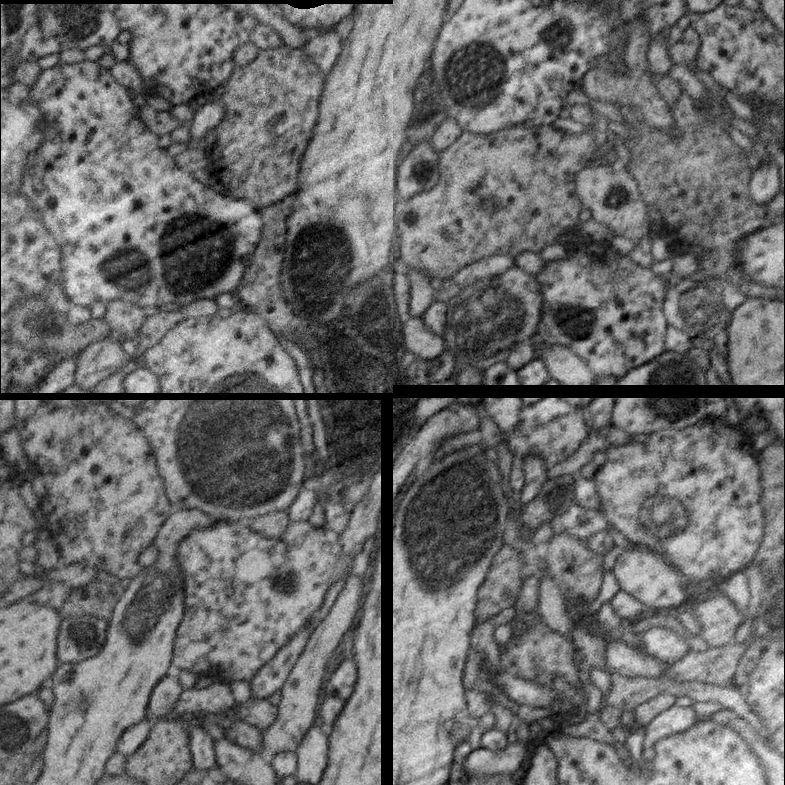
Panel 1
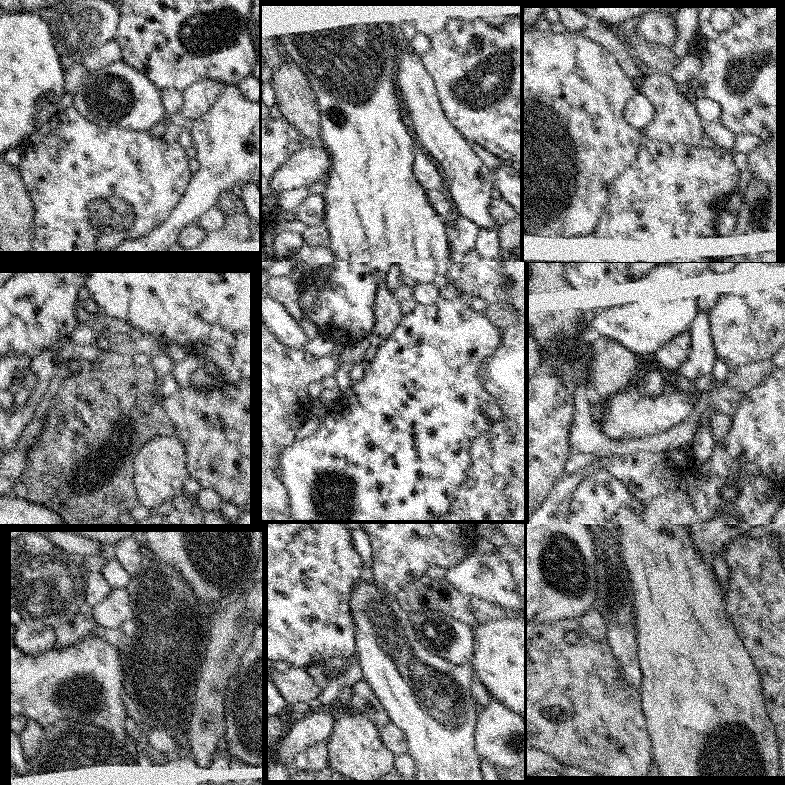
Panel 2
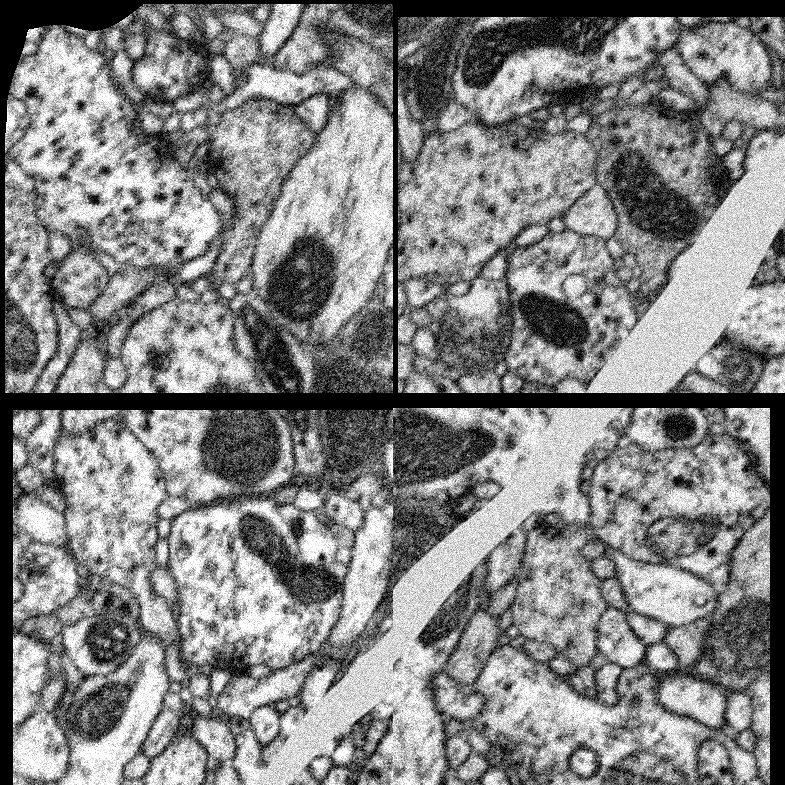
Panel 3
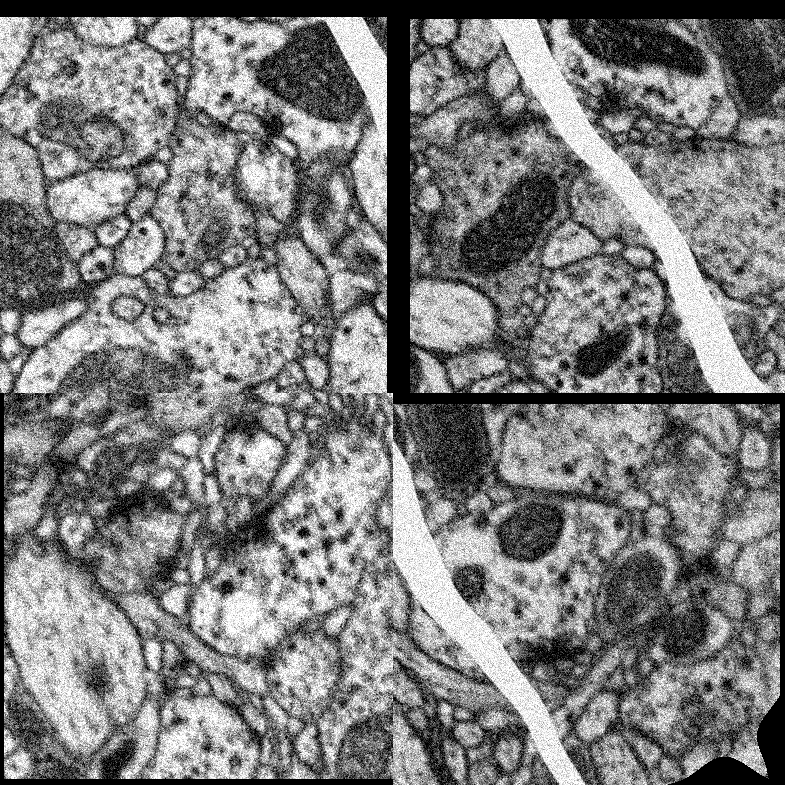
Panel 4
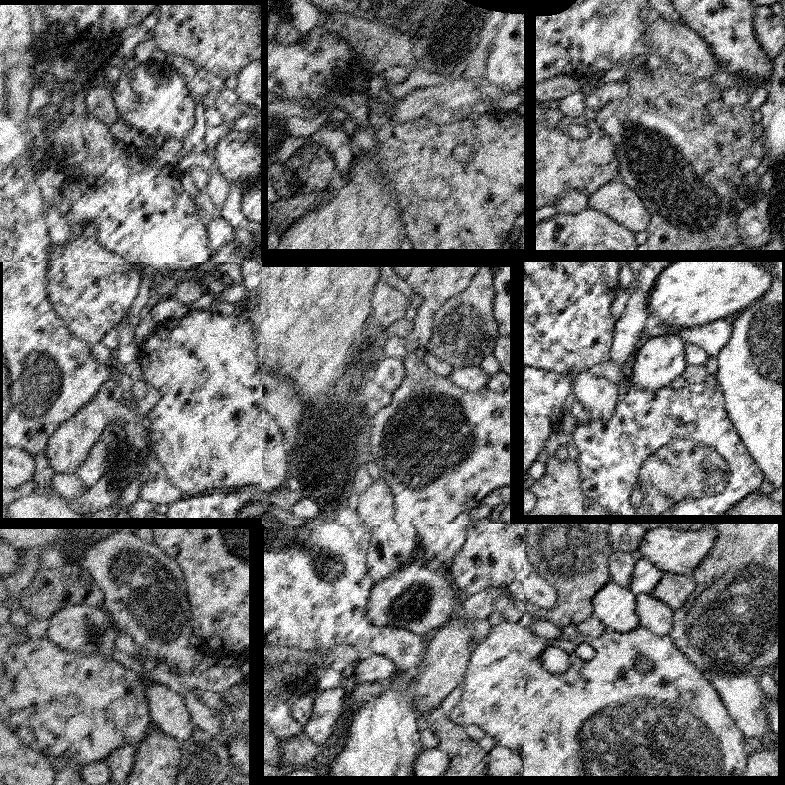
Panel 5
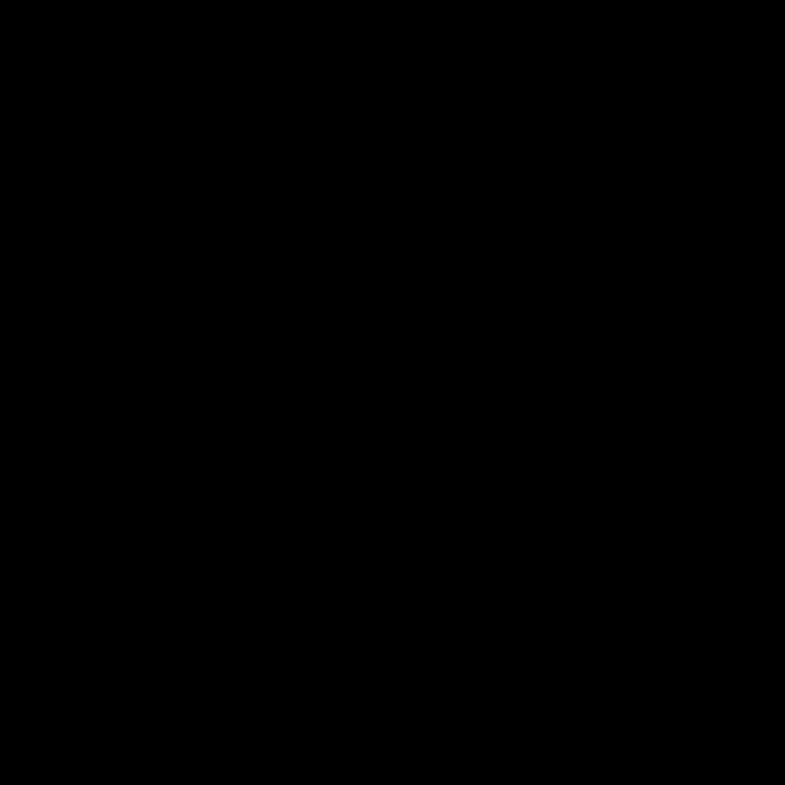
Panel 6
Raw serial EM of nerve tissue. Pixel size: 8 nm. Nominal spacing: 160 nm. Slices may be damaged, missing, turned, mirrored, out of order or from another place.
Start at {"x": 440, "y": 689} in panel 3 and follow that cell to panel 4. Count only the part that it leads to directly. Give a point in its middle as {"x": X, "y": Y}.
{"x": 346, "y": 289}

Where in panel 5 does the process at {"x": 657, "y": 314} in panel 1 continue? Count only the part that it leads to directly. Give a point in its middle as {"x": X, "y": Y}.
{"x": 561, "y": 274}

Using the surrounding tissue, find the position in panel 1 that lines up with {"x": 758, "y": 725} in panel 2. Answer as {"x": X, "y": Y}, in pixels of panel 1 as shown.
{"x": 289, "y": 230}

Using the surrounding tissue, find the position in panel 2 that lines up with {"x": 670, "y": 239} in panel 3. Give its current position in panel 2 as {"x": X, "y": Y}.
{"x": 82, "y": 504}

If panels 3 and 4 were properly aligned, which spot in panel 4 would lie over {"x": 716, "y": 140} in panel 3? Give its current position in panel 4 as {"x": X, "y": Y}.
{"x": 446, "y": 166}

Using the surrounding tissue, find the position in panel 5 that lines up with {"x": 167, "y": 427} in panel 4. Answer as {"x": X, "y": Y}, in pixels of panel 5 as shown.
{"x": 238, "y": 53}

